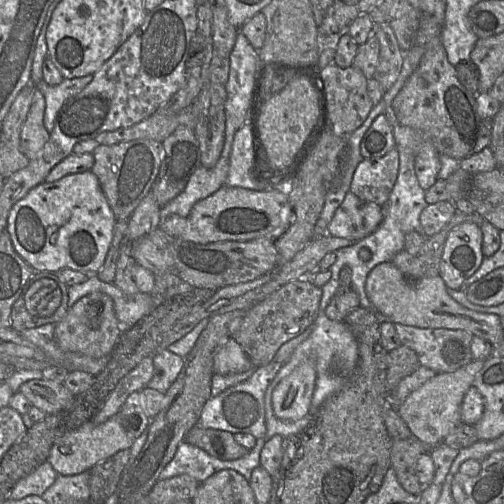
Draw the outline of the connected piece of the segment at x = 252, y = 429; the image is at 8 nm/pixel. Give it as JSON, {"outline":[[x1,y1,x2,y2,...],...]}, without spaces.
{"outline":[[314,323,295,338,284,343,272,360,265,366,254,368,252,375,244,382,226,389,217,396,211,397,204,405,198,426,204,429,218,429,232,434,251,434,256,439,266,435,264,395,268,385,275,378,280,368,287,363,296,347,308,338]]}

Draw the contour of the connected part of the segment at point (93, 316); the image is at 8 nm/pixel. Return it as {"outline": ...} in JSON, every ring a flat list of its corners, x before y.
{"outline":[[97,291,83,296,68,308,66,315,56,323,54,338,63,351,101,358,112,353,121,334,112,298]]}

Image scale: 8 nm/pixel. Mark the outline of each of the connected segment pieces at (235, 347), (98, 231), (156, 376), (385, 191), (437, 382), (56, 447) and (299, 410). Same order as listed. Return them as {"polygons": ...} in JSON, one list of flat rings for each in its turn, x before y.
{"polygons":[[[230,338,222,344,213,357,213,370,217,375,231,375,254,368,241,346]],[[89,170,32,188,11,208,6,230,15,251,34,270,57,272,70,268,95,274,105,262,115,222,98,178]],[[163,349,152,356,154,373,147,387,166,393,181,372,185,358]],[[398,150,377,159,364,158,356,167,349,191,359,199,385,206,399,170]],[[472,360,454,372,436,373,407,396,396,407,396,410,410,430,411,436,427,446,436,447,442,444,450,432,461,422,460,407,464,394,473,386,474,377,484,363,485,360]],[[118,414,101,424,95,424,90,420,57,439,50,450,47,461,59,475,77,475,88,471,118,451,130,449,133,441,124,430]],[[304,360,274,389,272,408,275,416,283,421,298,421,310,413,315,383,315,361]]]}

